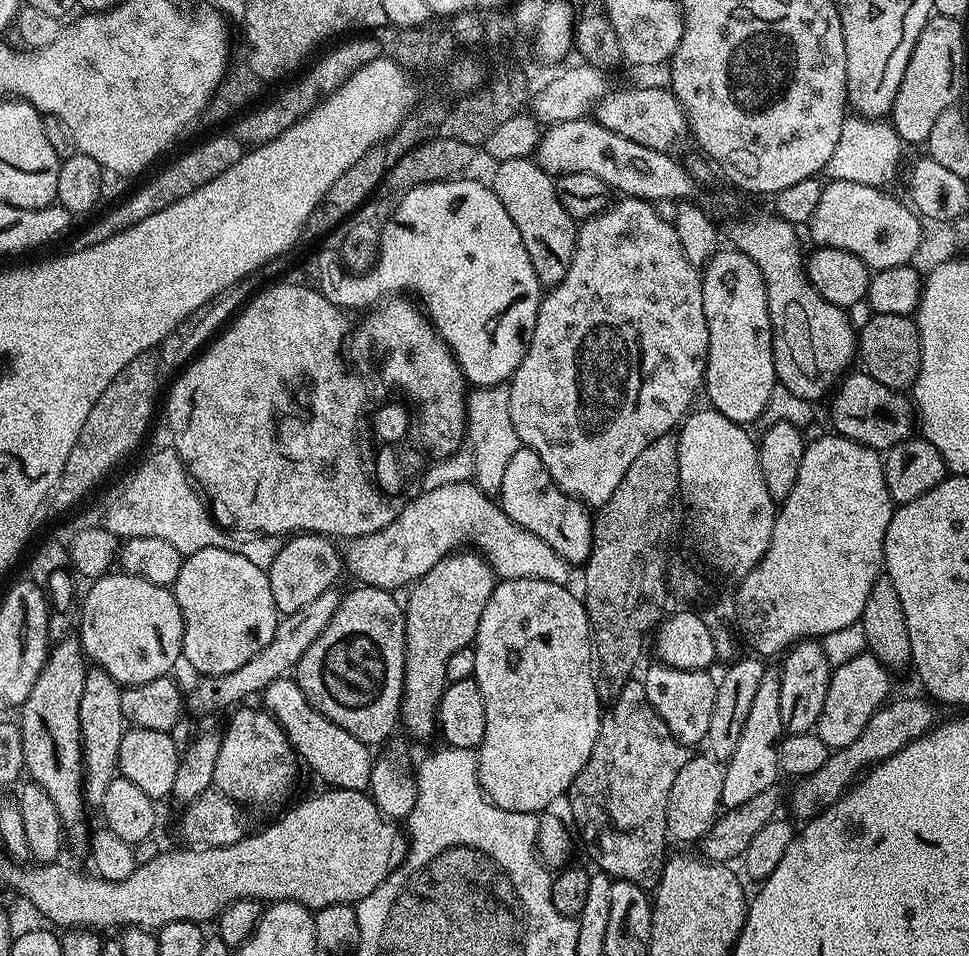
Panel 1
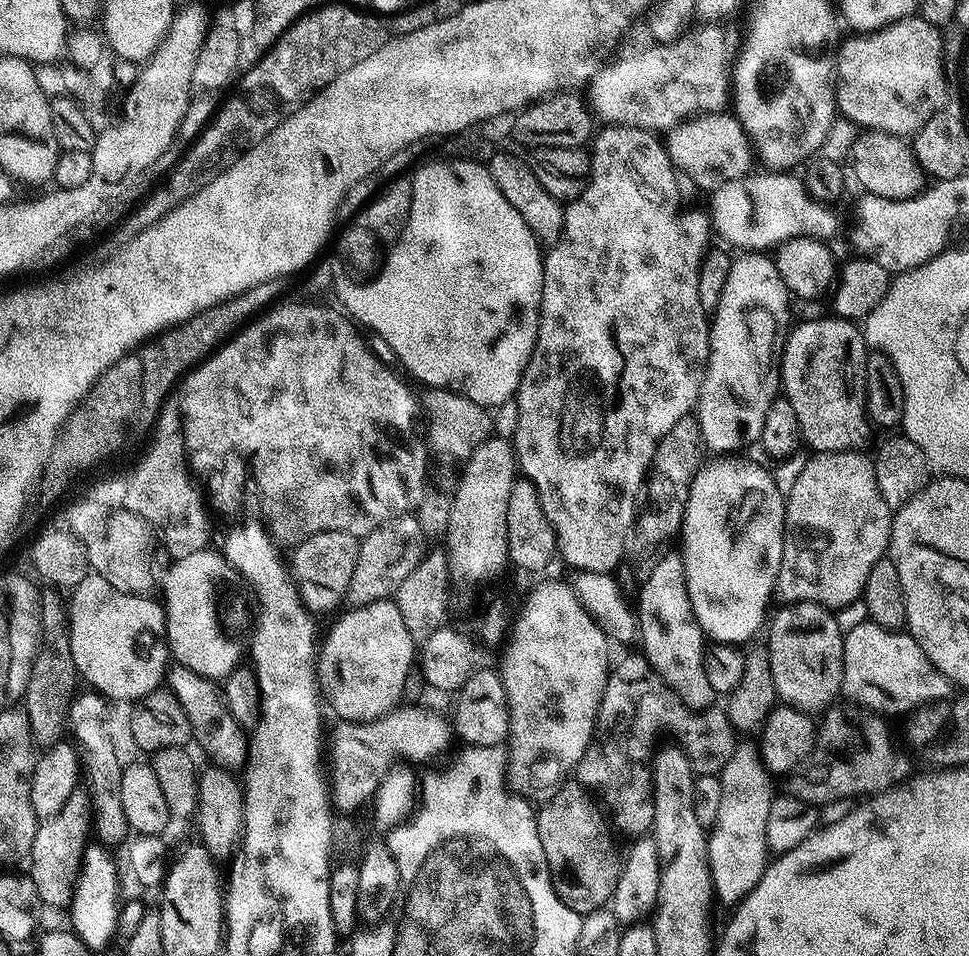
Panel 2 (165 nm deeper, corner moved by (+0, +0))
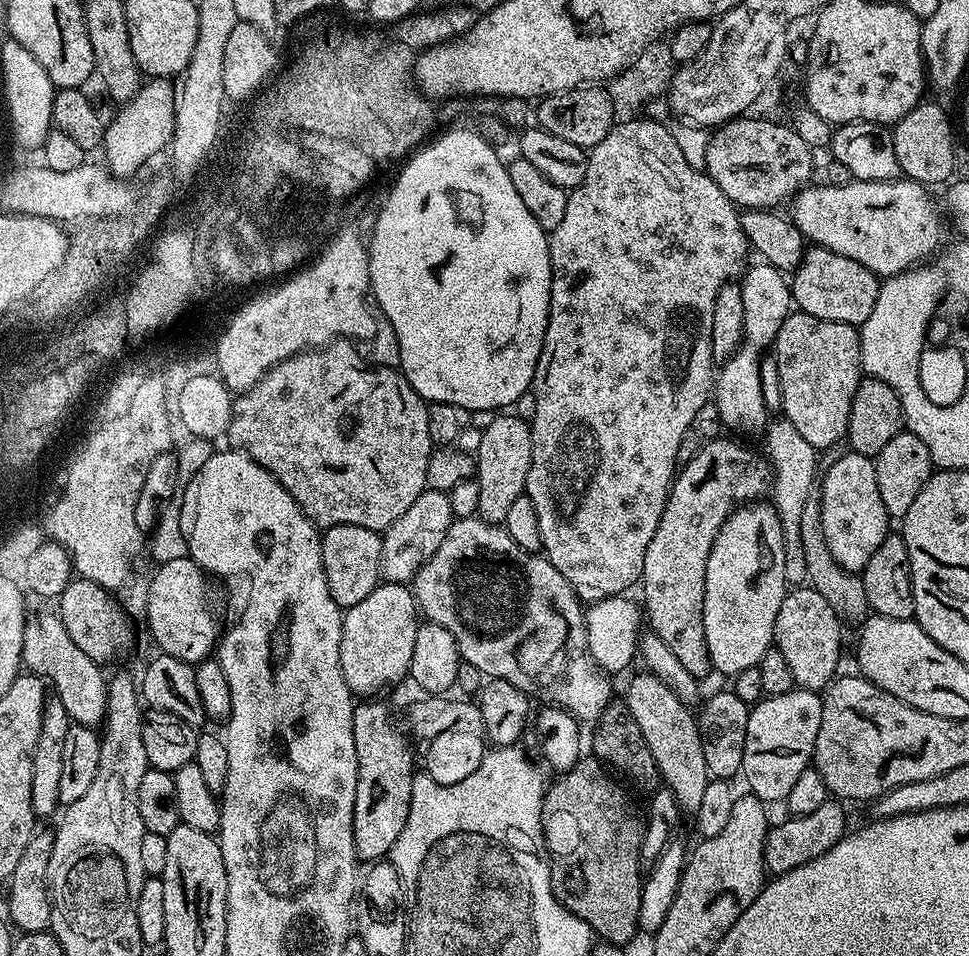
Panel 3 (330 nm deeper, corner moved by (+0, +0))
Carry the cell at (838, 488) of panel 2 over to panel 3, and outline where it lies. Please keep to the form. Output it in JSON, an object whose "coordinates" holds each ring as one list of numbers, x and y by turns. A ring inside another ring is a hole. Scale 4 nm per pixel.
{"coordinates":[[845,451,845,456,840,456,828,468,828,473,823,473,818,484,818,499,822,506,822,526,824,537,828,543,830,554,847,572,863,573,866,562,874,555,874,550,882,546,882,542,890,534,890,517,886,506,882,506,882,494,878,494,878,478,876,466,871,456,863,456,861,452]]}

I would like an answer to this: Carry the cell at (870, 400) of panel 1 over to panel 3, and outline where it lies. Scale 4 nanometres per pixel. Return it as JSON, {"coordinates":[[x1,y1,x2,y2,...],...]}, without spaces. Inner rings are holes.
{"coordinates":[[796,310,778,330,774,359,782,390,783,419,793,423,817,450,832,448,839,440,841,443,848,434,854,394,862,379,859,331,851,324,814,318]]}

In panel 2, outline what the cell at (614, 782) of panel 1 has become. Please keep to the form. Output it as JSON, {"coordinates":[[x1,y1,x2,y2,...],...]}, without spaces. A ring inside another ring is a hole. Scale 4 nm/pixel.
{"coordinates":[[643,654,624,656,617,664,615,661,598,706,592,741,576,764,574,776,606,809,611,827,624,836,640,838,652,827,653,757,658,748,656,739,663,732,677,740,673,741,701,776,720,773,726,762,730,762,738,743,738,733,728,721,728,713,723,707,703,710,686,707,678,694,671,692,666,682,662,682]]}

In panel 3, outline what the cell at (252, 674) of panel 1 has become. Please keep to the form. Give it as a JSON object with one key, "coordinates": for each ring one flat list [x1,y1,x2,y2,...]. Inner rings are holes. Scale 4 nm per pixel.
{"coordinates":[[426,490,398,518,385,528,382,533,382,562,380,563,380,575,389,584,408,584,416,579,416,572,432,555,442,546,442,542,448,533,448,527,452,525,454,513,452,513,451,495,447,491]]}

